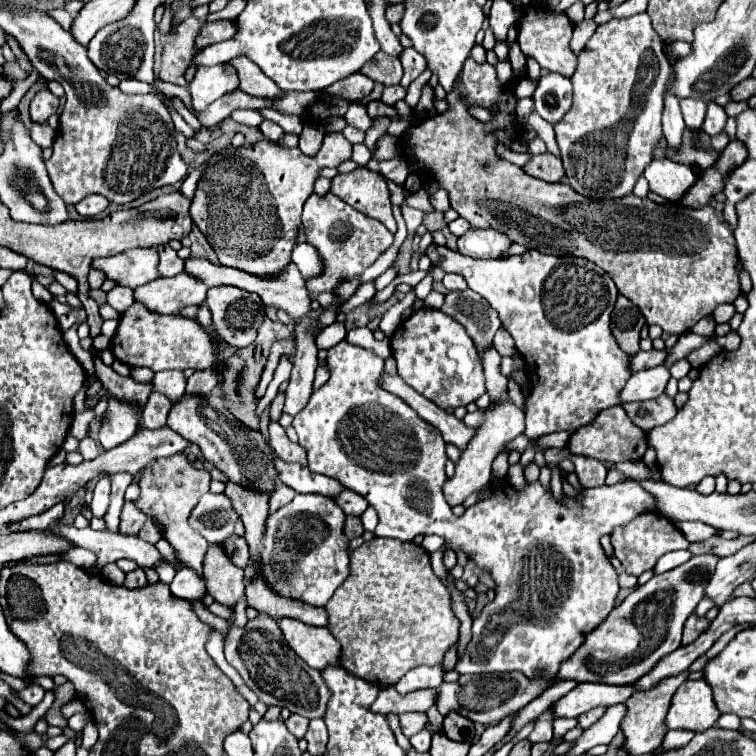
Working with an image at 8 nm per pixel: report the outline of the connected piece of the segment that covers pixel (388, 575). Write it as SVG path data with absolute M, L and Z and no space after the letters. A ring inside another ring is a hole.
M376 537L352 551L350 575L328 601L328 629L342 643L342 667L352 675L376 685L390 687L404 673L418 665L436 665L444 653L458 641L460 621L450 609L450 593L430 567L430 555L416 543L400 543L396 539Z

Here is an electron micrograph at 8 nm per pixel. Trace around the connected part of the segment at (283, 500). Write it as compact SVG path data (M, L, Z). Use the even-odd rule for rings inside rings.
M276 483L276 491L272 491L272 495L270 495L270 511L274 513L274 511L278 511L278 507L290 503L294 495L296 493L290 487L284 487L284 483Z

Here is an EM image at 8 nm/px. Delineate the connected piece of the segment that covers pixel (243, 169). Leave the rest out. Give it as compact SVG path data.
M326 133L322 149L314 157L304 155L298 147L288 149L272 141L222 151L206 163L190 215L216 251L220 265L250 275L276 277L290 263L300 229L302 205L312 195L318 173L324 167L338 167L350 155L352 145L342 133Z

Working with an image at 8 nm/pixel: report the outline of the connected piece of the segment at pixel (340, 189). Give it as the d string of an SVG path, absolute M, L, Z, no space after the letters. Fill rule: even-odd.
M358 167L352 173L336 175L332 179L330 193L344 199L348 205L358 209L360 213L378 219L394 231L394 217L390 211L390 191L386 179L366 167Z

